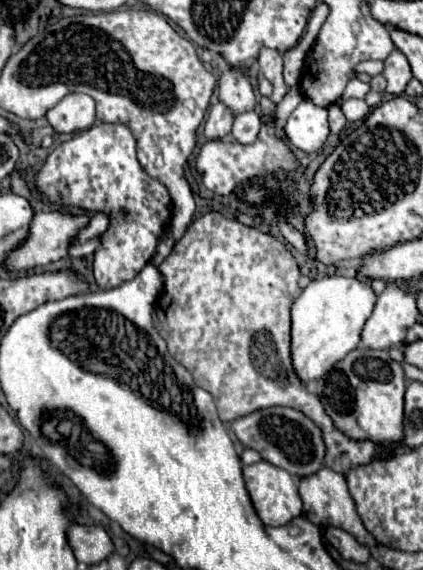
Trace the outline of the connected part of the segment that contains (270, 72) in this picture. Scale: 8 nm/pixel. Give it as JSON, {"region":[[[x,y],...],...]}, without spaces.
{"region":[[[263,48],[259,54],[259,68],[263,72],[263,76],[273,84],[273,102],[281,102],[285,92],[287,92],[287,84],[283,82],[283,60],[279,56],[277,50],[271,48]]]}

